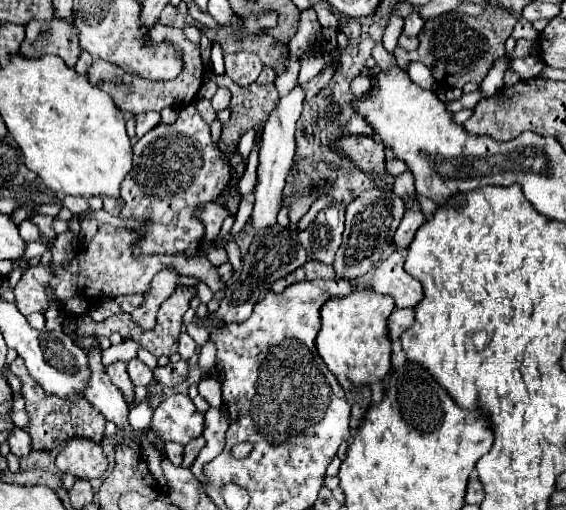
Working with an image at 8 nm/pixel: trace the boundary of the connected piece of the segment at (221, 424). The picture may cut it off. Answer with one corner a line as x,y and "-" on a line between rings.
219,406
219,408
209,408
207,414
205,414
205,432
203,432
203,438
207,440
205,448
199,452
199,456
195,458
195,462
191,464
191,472
201,480
203,476
203,464
213,460
221,450
223,450
223,444
225,444
225,430
229,426
229,418
225,414
225,408

